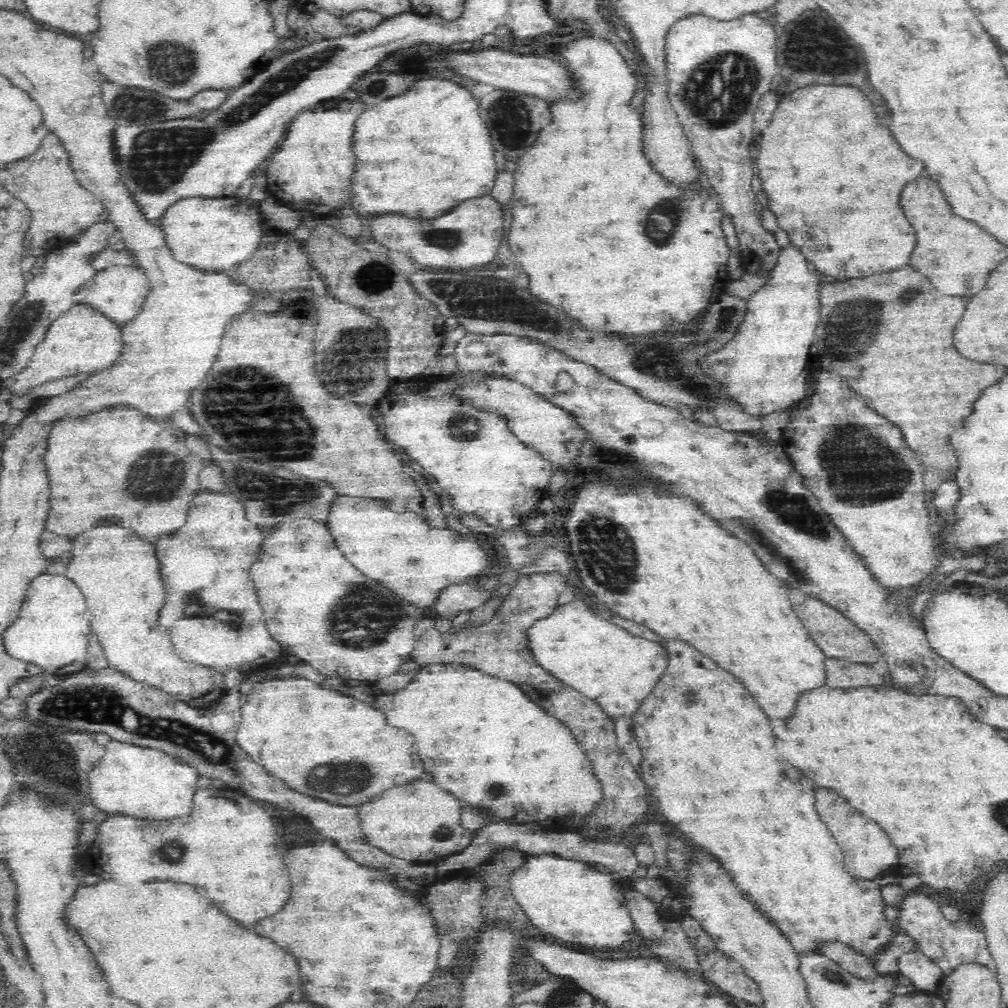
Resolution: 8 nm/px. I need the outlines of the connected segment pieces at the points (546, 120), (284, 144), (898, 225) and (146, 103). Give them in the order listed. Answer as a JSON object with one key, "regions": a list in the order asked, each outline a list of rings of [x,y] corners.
{"regions":[[[[495,89],[478,99],[478,112],[482,122],[490,132],[490,141],[495,150],[502,151],[507,160],[516,162],[523,152],[538,139],[539,132],[552,124],[551,103],[528,96],[522,91]]],[[[322,100],[314,108],[299,112],[288,124],[285,135],[270,154],[267,161],[266,176],[267,190],[282,204],[293,209],[311,214],[316,218],[329,216],[329,213],[340,204],[350,204],[351,194],[344,192],[346,184],[350,184],[350,172],[354,172],[354,154],[350,152],[350,132],[354,132],[354,125],[358,116],[364,112],[360,100]]],[[[810,84],[810,86],[804,86],[804,88],[792,92],[790,96],[784,96],[780,100],[770,124],[760,136],[754,166],[756,167],[756,173],[760,175],[764,194],[768,196],[767,208],[776,216],[778,228],[785,232],[788,243],[803,254],[803,258],[816,270],[818,275],[834,276],[839,280],[866,278],[874,274],[880,274],[880,272],[898,270],[898,268],[909,264],[908,258],[910,258],[910,252],[914,248],[914,228],[908,224],[908,220],[904,218],[904,212],[900,208],[900,192],[908,182],[916,180],[924,172],[924,164],[920,160],[914,160],[914,158],[906,156],[898,148],[894,138],[890,136],[890,130],[878,120],[878,114],[872,110],[870,100],[858,88],[834,86],[834,84]]],[[[102,84],[102,96],[103,101],[108,106],[108,114],[112,116],[113,121],[120,125],[130,125],[132,123],[148,125],[154,122],[174,120],[178,118],[191,118],[198,112],[212,112],[216,108],[220,108],[228,96],[230,91],[225,90],[204,90],[200,91],[194,98],[190,100],[172,100],[171,98],[165,98],[161,94],[155,94],[155,92],[138,92],[134,88],[116,88],[116,84]]]]}

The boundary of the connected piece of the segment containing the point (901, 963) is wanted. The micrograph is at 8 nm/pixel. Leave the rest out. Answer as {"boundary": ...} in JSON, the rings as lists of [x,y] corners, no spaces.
{"boundary":[[[922,952],[904,954],[898,960],[897,966],[897,975],[906,976],[916,990],[922,990],[926,994],[935,994],[940,982],[945,978],[940,965]]]}

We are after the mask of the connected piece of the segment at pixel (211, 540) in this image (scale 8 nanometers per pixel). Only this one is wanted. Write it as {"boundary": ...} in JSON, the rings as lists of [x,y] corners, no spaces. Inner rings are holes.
{"boundary":[[[199,492],[190,504],[186,524],[174,536],[162,536],[156,542],[159,571],[168,594],[166,608],[160,610],[159,624],[168,630],[176,655],[214,672],[226,674],[228,670],[270,662],[278,658],[282,648],[266,630],[266,620],[262,620],[262,608],[250,580],[250,566],[260,556],[262,534],[246,520],[242,504],[234,496]],[[188,594],[194,596],[194,602],[198,598],[206,606],[206,614],[200,614],[202,608],[186,606],[194,602],[182,602],[182,596]],[[224,610],[238,616],[238,624],[222,624],[230,616]]]}

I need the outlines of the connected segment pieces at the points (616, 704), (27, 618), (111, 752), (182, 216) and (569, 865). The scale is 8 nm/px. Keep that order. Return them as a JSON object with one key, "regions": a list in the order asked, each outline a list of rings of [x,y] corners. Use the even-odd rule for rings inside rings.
{"regions":[[[[578,598],[558,605],[552,616],[538,620],[538,624],[530,628],[530,640],[534,640],[534,656],[538,656],[538,662],[546,670],[554,672],[562,682],[572,684],[584,696],[596,700],[610,716],[615,724],[618,746],[638,770],[642,754],[632,731],[632,718],[664,676],[670,662],[668,650],[594,616]]],[[[42,573],[30,581],[18,620],[6,630],[4,642],[10,656],[34,662],[46,668],[50,674],[65,676],[87,666],[92,615],[78,586],[64,576]],[[64,666],[70,666],[72,670],[64,670]]],[[[110,741],[105,745],[103,755],[88,776],[90,776],[90,800],[96,810],[106,812],[108,817],[122,814],[140,820],[170,820],[170,818],[188,816],[192,812],[192,798],[198,790],[197,782],[200,778],[194,767],[175,762],[164,751],[118,741]]],[[[230,197],[180,199],[166,209],[162,218],[158,220],[158,225],[163,230],[166,246],[170,248],[174,260],[208,272],[228,272],[236,268],[238,264],[250,260],[256,254],[266,229],[261,215],[256,216],[252,211],[252,216],[250,216],[248,212],[242,210],[242,199]]],[[[525,855],[523,863],[512,871],[511,891],[526,912],[527,920],[556,942],[572,942],[584,948],[620,948],[624,942],[634,938],[636,930],[630,918],[623,896],[619,894],[608,872],[595,865],[558,855]]]]}

